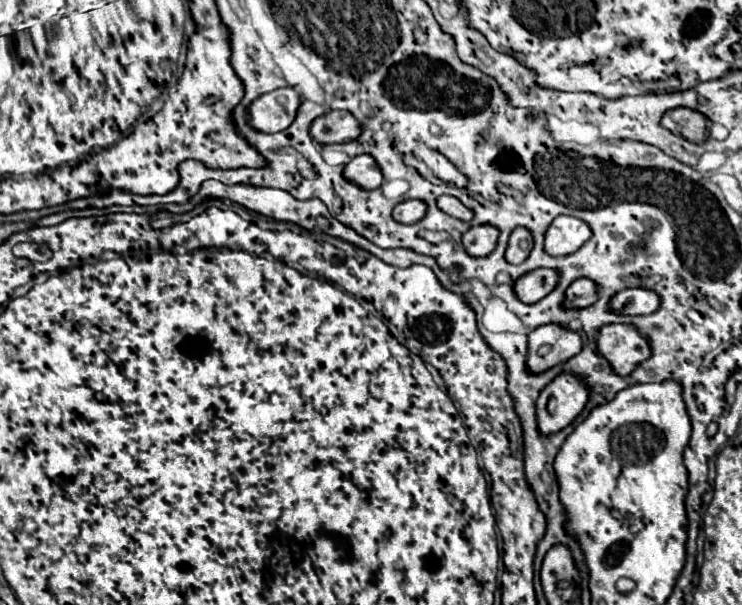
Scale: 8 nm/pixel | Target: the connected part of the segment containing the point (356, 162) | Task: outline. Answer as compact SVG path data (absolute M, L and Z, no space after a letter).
M369 154L355 156L343 170L343 176L363 190L375 190L383 182L383 174L379 172L375 160Z

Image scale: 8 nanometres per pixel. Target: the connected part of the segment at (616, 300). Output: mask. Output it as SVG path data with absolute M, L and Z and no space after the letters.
M627 288L617 292L609 302L609 312L617 314L651 314L659 308L659 296L647 288Z

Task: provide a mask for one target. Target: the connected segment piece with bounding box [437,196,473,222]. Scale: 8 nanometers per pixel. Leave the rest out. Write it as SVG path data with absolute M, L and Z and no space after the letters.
M439 196L437 198L437 206L445 212L445 214L449 214L449 216L453 216L453 218L457 218L457 220L463 220L463 222L469 222L471 218L473 218L473 212L469 210L469 208L465 208L457 198L453 198L453 196Z

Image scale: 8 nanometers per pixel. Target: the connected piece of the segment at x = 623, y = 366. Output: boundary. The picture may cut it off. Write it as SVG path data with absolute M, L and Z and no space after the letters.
M609 324L609 326L601 326L597 330L597 354L603 356L611 364L613 374L629 376L643 360L647 360L651 356L651 348L649 348L649 340L643 334L639 334L633 326Z

